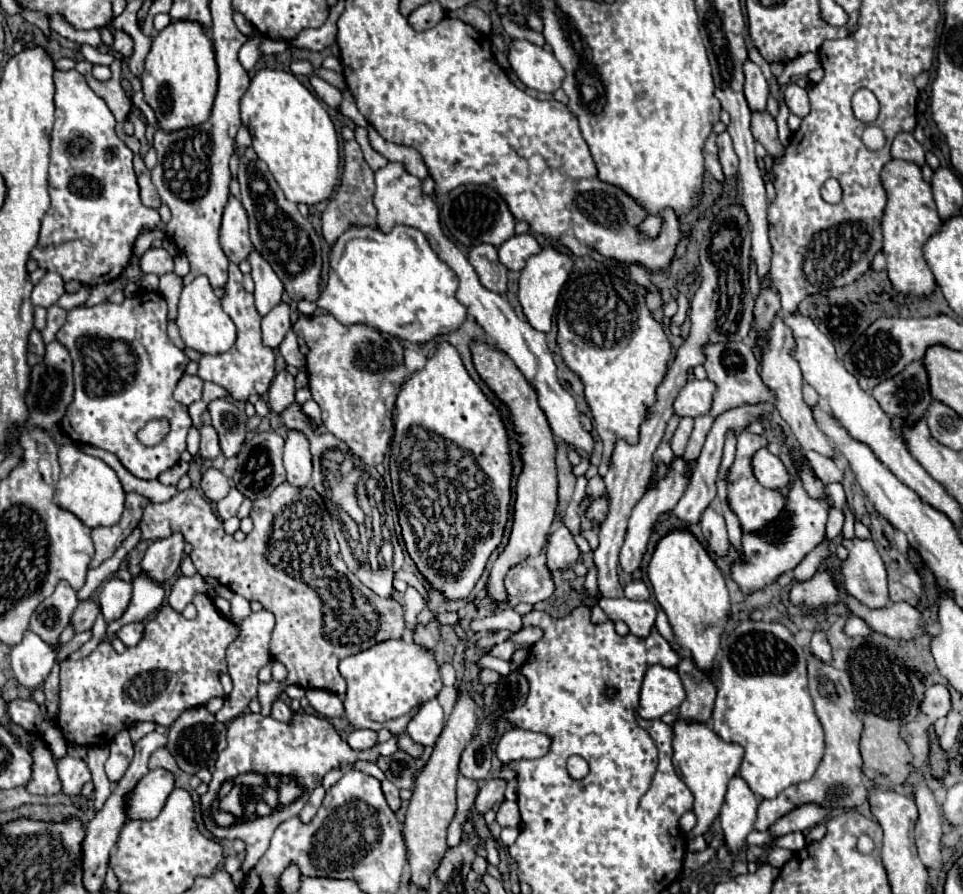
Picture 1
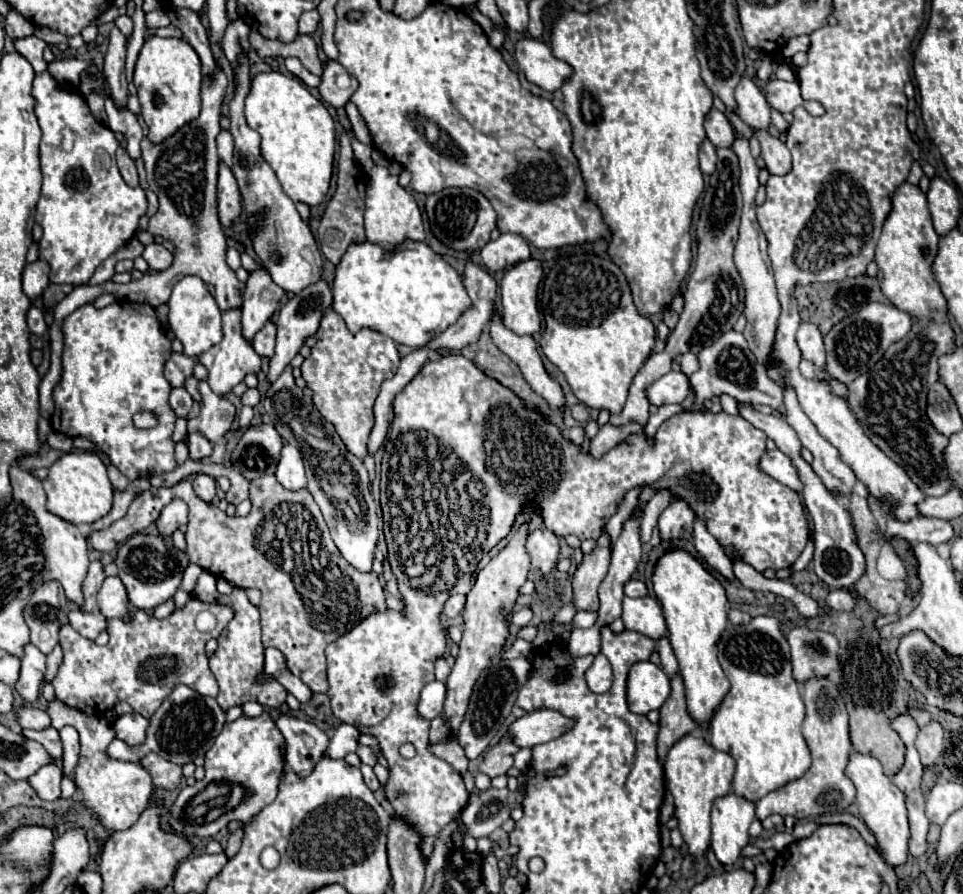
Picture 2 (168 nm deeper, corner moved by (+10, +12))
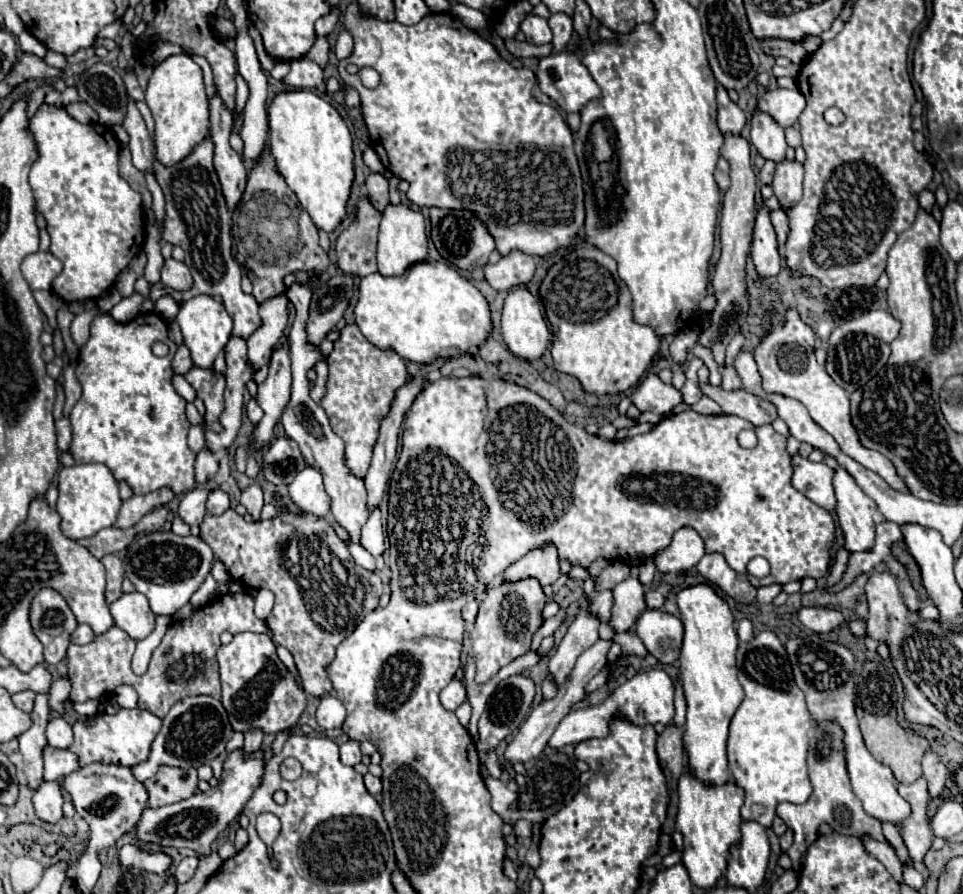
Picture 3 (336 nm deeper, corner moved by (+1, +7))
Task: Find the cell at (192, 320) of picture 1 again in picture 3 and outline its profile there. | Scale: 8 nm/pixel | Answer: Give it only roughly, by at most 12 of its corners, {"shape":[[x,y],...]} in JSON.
{"shape":[[210,296],[180,306],[176,322],[194,366],[212,368],[232,332]]}

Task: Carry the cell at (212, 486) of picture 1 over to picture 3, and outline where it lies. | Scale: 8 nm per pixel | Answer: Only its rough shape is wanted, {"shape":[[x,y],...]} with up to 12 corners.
{"shape":[[220,488],[208,496],[208,514],[220,516],[230,508],[230,498]]}

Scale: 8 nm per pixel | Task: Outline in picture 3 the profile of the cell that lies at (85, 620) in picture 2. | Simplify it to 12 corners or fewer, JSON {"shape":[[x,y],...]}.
{"shape":[[86,624],[70,634],[72,644],[88,644],[94,632]]}

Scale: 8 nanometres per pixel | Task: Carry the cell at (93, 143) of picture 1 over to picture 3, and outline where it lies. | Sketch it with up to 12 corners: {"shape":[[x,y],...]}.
{"shape":[[42,104],[30,168],[52,290],[94,300],[142,250],[118,140]]}

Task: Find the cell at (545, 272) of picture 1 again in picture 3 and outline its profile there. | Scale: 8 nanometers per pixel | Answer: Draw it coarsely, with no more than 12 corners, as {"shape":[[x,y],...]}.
{"shape":[[512,288],[502,336],[518,360],[542,358],[550,332],[542,304]]}

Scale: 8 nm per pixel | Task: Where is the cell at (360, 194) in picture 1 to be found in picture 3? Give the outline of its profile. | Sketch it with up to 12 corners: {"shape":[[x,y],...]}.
{"shape":[[362,198],[356,220],[336,240],[338,266],[376,272],[380,214]]}

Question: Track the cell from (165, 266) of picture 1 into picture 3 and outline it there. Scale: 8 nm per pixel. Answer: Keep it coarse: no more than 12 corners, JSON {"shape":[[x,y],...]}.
{"shape":[[170,258],[162,268],[162,284],[184,292],[192,274],[184,262]]}

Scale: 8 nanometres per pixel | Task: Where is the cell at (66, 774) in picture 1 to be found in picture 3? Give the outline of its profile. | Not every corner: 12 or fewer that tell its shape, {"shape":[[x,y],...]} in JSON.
{"shape":[[46,782],[34,792],[34,812],[56,824],[62,818],[62,788]]}

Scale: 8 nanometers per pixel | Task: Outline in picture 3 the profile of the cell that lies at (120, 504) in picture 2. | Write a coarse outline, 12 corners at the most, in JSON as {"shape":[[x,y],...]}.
{"shape":[[172,488],[122,502],[116,528],[130,528],[142,516],[174,500]]}

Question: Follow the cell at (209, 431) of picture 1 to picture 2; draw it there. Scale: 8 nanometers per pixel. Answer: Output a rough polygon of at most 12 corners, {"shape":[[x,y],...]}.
{"shape":[[197,431],[187,435],[189,457],[211,455],[211,443]]}

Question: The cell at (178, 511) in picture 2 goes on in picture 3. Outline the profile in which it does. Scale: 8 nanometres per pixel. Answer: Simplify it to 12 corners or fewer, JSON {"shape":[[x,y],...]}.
{"shape":[[188,490],[178,516],[186,524],[202,524],[210,490]]}

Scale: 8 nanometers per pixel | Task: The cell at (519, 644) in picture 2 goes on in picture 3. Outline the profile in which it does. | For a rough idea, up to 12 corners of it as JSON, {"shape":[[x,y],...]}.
{"shape":[[560,608],[557,615],[545,620],[532,638],[535,651],[544,636],[551,636],[565,621],[566,613]]}

